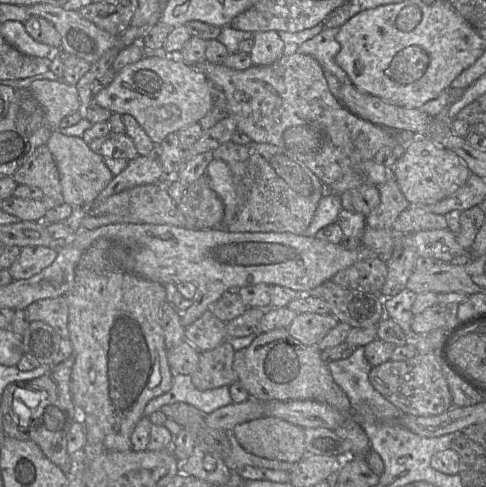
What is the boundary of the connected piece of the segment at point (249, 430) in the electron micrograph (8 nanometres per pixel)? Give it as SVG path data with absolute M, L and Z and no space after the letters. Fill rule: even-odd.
M279 418L244 422L232 432L246 451L258 457L298 463L306 456L304 429Z

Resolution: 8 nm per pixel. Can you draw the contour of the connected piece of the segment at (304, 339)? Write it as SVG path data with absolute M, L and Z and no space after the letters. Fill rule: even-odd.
M298 314L287 328L288 333L306 346L317 346L339 321L332 314Z

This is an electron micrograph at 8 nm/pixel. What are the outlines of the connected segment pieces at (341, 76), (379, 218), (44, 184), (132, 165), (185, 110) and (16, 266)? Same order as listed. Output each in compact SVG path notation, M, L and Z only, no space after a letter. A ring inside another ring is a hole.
M325 28L313 38L303 42L298 51L315 58L324 71L331 72L340 83L352 83L346 72L337 64L340 44L335 40L339 28Z
M394 177L377 186L380 204L366 217L366 225L374 229L391 229L394 221L410 203L402 194Z
M46 145L37 148L12 178L18 185L42 190L42 202L48 210L65 203L57 165Z
M139 155L130 160L121 173L114 176L92 204L101 204L108 197L136 186L160 183L165 178L158 157Z
M162 48L148 53L139 61L126 65L116 73L113 81L95 97L94 103L120 115L133 116L158 146L171 133L178 133L198 123L212 108L212 88L215 87L202 73L181 59L181 54L169 55Z
M44 246L24 247L8 269L14 280L25 280L40 273L56 259L58 251Z

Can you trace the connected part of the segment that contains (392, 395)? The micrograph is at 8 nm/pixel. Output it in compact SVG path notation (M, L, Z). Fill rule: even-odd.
M436 353L419 354L414 357L394 361L392 359L373 366L369 372L371 385L404 415L433 416L452 406L448 383L444 375L444 364Z

